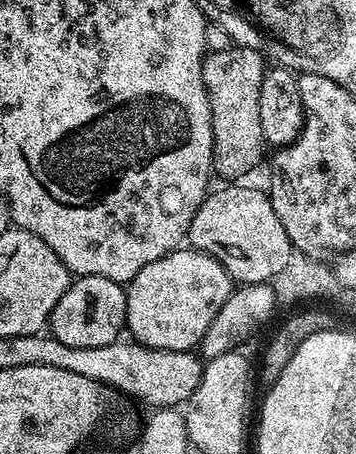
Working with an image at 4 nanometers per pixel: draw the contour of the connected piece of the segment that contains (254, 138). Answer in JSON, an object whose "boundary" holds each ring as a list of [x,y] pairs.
{"boundary":[[[229,47],[207,55],[202,64],[202,77],[212,110],[214,172],[234,176],[230,178],[242,178],[245,172],[252,171],[262,160],[264,141],[260,124],[260,88],[268,64],[259,49]]]}

